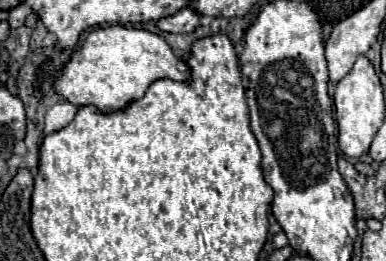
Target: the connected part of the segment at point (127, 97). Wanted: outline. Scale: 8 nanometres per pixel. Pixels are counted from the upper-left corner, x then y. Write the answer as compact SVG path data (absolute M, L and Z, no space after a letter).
M104 26L92 30L72 60L64 66L54 82L54 90L74 106L96 106L102 112L126 108L130 102L144 96L146 88L160 78L190 82L190 66L174 54L170 44L160 36L142 28Z

